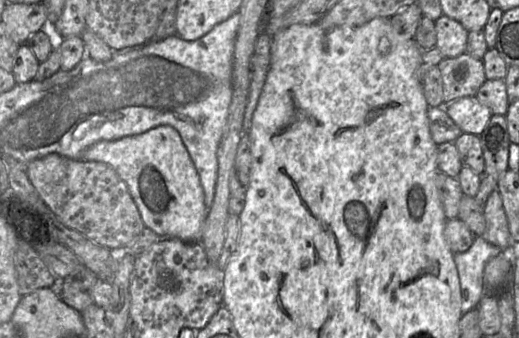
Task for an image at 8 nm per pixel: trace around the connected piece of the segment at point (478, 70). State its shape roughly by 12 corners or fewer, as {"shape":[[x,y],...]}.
{"shape":[[466,52],[438,68],[444,104],[475,96],[486,81],[483,61]]}

